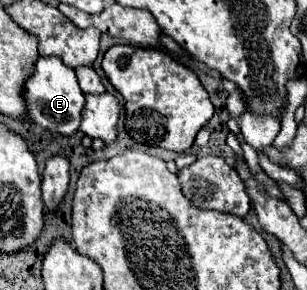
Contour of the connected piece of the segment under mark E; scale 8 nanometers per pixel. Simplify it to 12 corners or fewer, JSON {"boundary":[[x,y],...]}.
{"boundary":[[39,58],[27,80],[29,118],[53,134],[79,130],[75,70]]}

